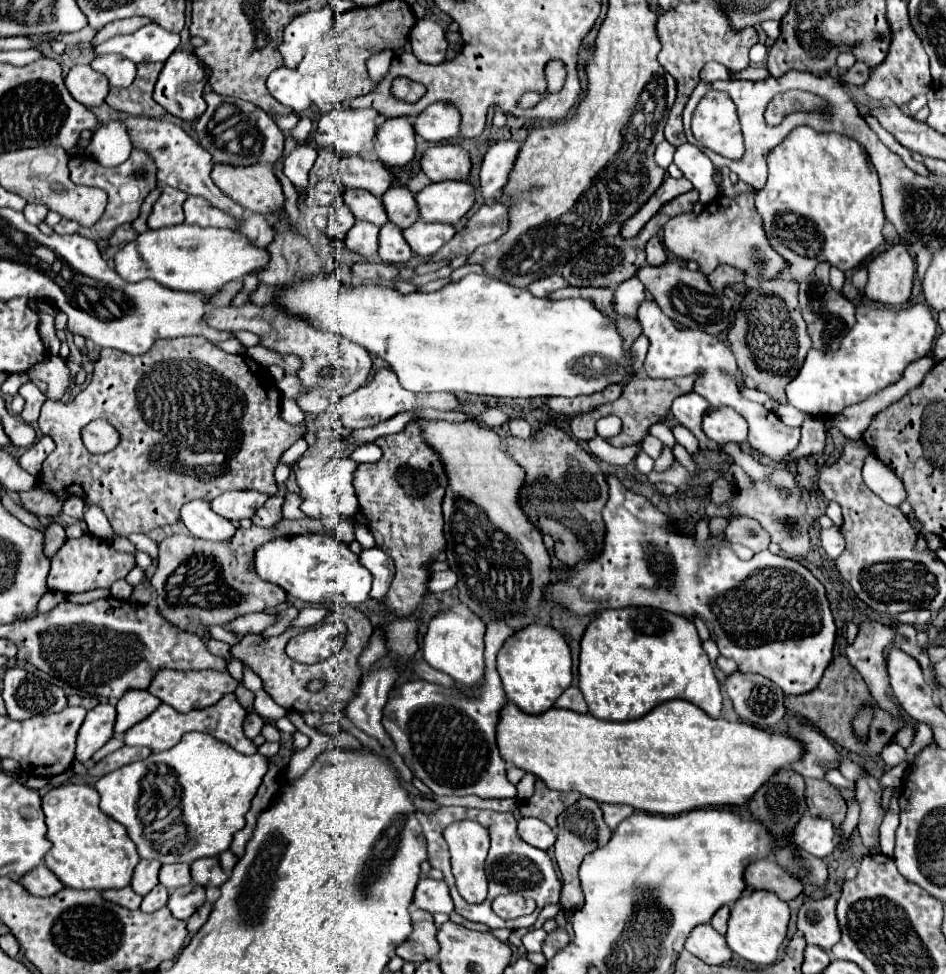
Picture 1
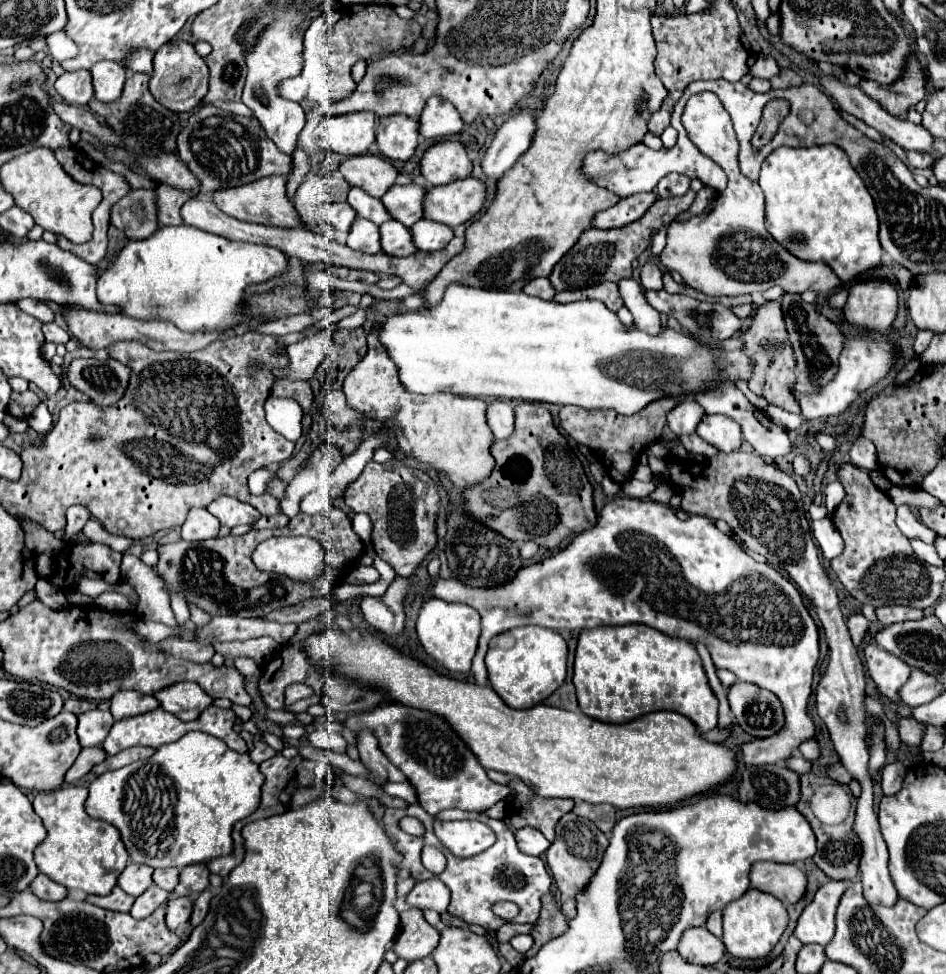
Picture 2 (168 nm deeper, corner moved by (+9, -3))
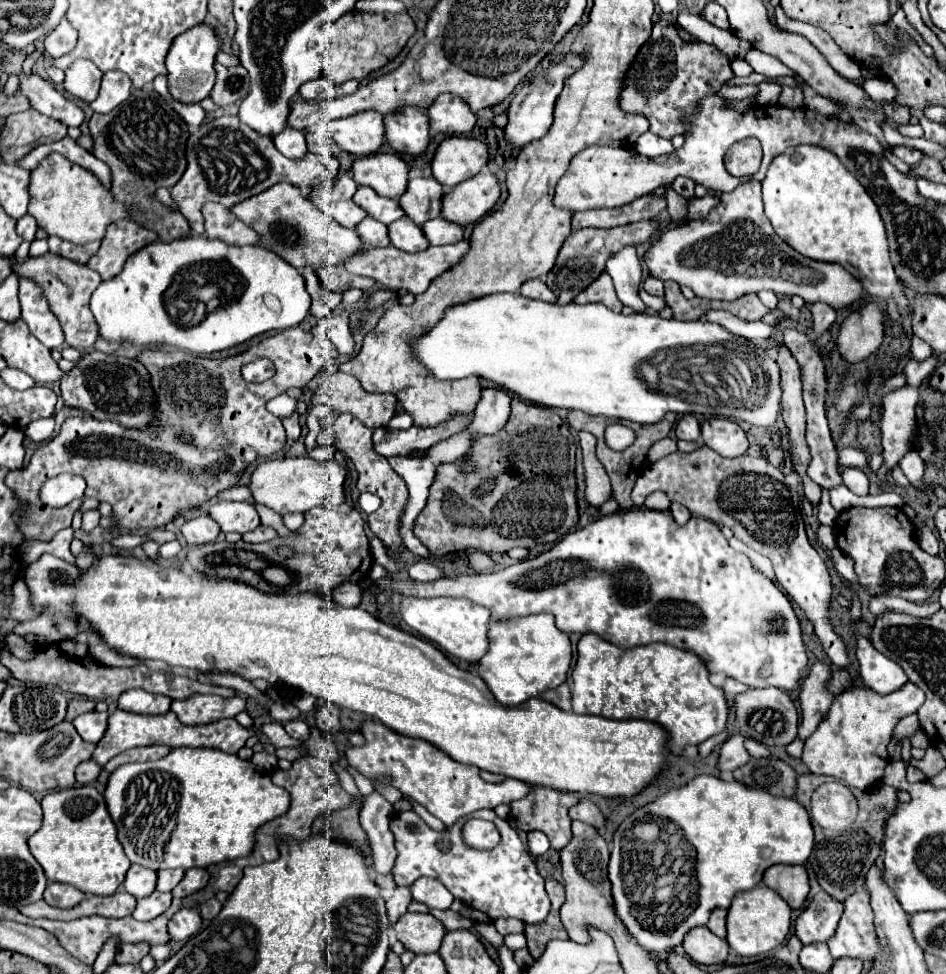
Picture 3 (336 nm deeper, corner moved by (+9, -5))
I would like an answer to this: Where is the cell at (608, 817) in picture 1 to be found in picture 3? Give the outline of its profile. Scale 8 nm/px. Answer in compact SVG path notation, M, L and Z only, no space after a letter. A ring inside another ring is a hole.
M587 798L581 800L581 804L573 806L569 810L569 816L573 820L581 820L581 822L587 822L587 824L599 828L599 830L605 830L605 816L603 816L603 812L591 800L587 800Z

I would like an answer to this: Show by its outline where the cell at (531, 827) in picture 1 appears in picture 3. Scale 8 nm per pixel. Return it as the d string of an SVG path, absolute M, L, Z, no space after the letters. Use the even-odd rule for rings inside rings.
M529 832L527 834L527 848L533 856L541 856L549 850L549 840L543 832Z

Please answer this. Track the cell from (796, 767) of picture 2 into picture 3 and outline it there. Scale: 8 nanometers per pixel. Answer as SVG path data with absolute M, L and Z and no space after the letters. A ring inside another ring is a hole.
M751 738L745 740L745 748L747 748L747 750L751 752L751 756L755 756L755 758L769 758L769 756L771 756L767 746L763 746L763 744L759 744L759 742L751 740Z

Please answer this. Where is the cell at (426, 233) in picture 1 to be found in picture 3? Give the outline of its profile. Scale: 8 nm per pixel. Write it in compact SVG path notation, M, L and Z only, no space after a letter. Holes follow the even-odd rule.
M433 218L427 220L427 224L421 226L425 238L429 240L431 246L439 246L439 244L455 244L463 238L463 228L457 224L451 224L443 218Z

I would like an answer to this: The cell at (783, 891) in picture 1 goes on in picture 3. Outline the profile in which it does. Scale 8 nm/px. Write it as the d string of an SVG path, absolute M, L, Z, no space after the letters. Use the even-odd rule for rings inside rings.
M775 864L765 870L763 884L775 890L791 908L803 906L809 894L809 878L805 866Z

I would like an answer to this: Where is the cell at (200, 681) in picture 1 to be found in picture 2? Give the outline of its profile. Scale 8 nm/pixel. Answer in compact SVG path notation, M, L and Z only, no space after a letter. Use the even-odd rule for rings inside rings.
M181 682L167 690L155 694L159 698L161 708L175 714L181 720L195 720L207 706L211 706L211 698L193 682Z

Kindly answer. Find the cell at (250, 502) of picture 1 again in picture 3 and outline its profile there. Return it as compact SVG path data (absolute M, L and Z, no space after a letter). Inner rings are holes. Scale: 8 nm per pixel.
M215 502L211 504L209 514L223 532L245 534L259 526L259 516L251 502Z

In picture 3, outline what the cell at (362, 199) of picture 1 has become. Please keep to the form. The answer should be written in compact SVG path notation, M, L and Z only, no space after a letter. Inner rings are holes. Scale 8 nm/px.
M367 186L357 188L357 192L353 194L353 202L359 204L371 218L375 218L383 224L391 224L391 222L405 216L405 212L399 208L397 200L377 196L377 192L367 188Z

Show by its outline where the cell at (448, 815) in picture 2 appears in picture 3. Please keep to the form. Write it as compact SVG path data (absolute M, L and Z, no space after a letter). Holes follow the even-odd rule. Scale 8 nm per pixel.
M413 810L395 814L391 820L391 832L395 834L395 848L397 848L397 858L395 858L395 866L393 866L393 878L395 878L397 886L411 886L417 878L427 876L427 878L441 880L441 884L455 896L451 910L473 922L495 922L497 918L517 918L517 920L523 920L525 924L543 922L549 912L549 898L545 892L545 880L539 874L533 856L527 852L521 838L517 836L517 832L505 820L497 818L493 810L479 810L479 812L475 812L475 816L491 820L499 826L501 842L497 848L483 850L483 852L467 848L461 840L461 828L465 824L465 818L459 818L453 826L447 826L445 832L437 832L437 830L429 828ZM407 824L415 824L415 830L413 832L407 830Z

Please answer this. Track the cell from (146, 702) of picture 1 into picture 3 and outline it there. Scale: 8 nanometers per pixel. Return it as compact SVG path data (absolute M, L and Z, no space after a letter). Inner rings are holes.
M127 690L119 696L117 708L135 712L135 714L159 715L169 712L171 698L167 696L153 696L143 690Z

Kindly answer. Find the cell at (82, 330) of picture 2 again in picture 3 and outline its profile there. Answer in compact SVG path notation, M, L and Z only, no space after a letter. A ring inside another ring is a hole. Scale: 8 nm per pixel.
M47 252L43 256L27 256L23 262L17 262L17 258L13 254L13 256L7 256L7 260L11 262L11 270L19 278L29 278L41 286L51 312L61 322L61 328L65 332L65 342L69 346L73 346L77 350L87 350L101 338L99 324L95 322L95 316L93 316L89 304L92 293L101 282L99 272L91 270L89 266L71 264L71 260L63 260L61 256L55 256L53 252Z

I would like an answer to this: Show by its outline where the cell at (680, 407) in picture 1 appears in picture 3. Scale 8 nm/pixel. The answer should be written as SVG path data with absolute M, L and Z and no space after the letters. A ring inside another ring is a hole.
M683 414L675 426L675 434L679 440L699 440L701 426L693 414Z

